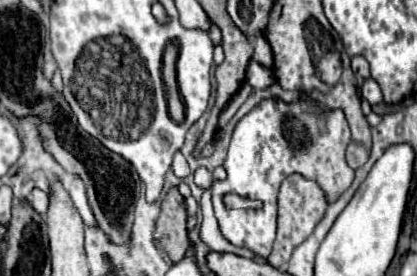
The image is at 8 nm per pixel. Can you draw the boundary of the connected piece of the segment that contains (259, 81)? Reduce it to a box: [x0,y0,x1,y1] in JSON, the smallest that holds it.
[246,59,272,89]

